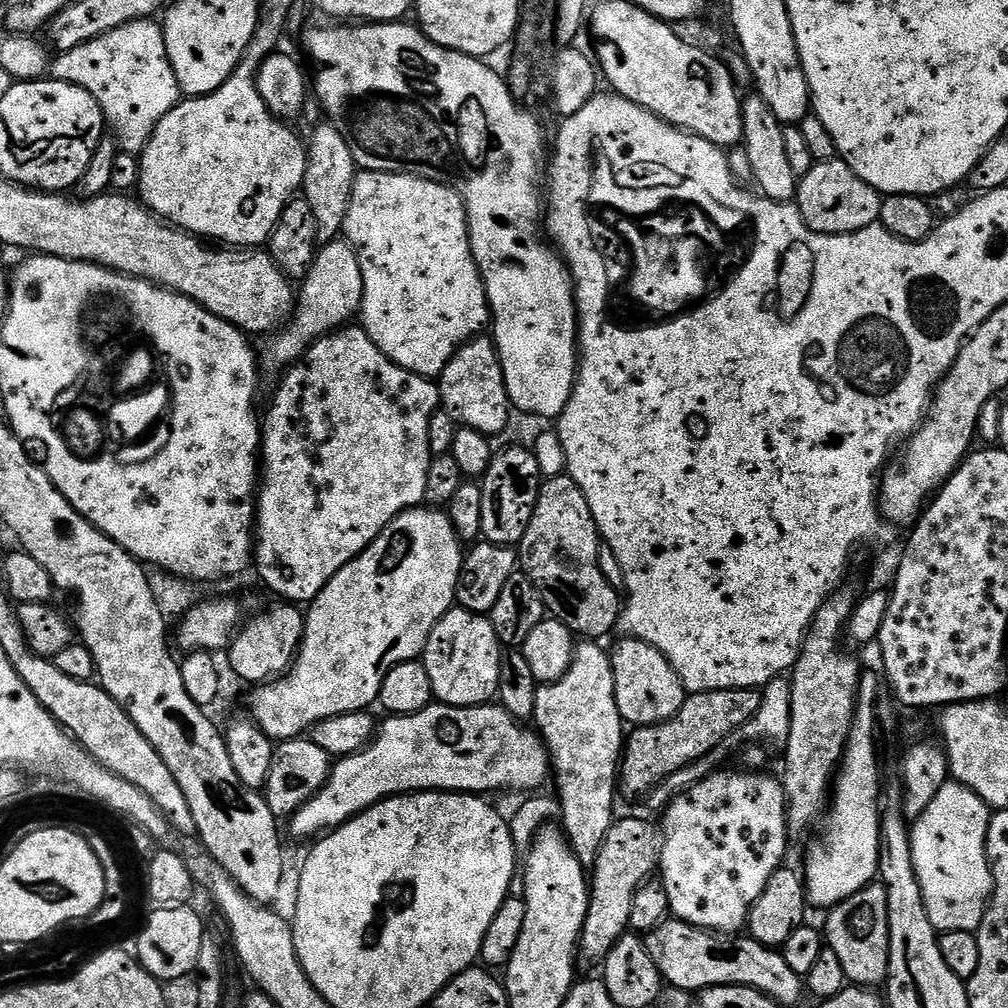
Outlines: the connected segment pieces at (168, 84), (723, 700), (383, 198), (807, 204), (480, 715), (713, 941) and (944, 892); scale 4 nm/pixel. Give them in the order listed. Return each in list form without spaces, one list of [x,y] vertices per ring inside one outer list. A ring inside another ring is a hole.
[[[152,18],[123,24],[106,34],[96,36],[82,46],[74,46],[74,50],[59,53],[51,65],[50,72],[55,79],[77,84],[79,88],[86,90],[96,99],[98,106],[104,112],[107,127],[111,131],[112,128],[116,131],[114,139],[119,151],[122,152],[133,154],[143,152],[160,119],[171,108],[176,107],[182,99],[178,78],[174,74],[174,70],[170,66],[170,58],[166,54],[164,29]]]
[[[731,688],[730,690],[710,690],[709,692],[694,692],[685,699],[682,710],[661,724],[651,724],[645,728],[633,727],[627,733],[622,759],[618,769],[618,788],[628,796],[647,797],[652,788],[656,788],[667,776],[681,772],[687,764],[692,764],[711,752],[717,751],[720,743],[732,731],[742,730],[754,718],[760,705],[761,693],[755,688]]]
[[[357,171],[354,190],[350,198],[350,210],[346,210],[344,219],[343,239],[356,251],[358,262],[362,266],[362,282],[364,293],[358,313],[359,323],[364,332],[372,339],[374,346],[386,354],[398,367],[413,372],[415,376],[429,378],[439,377],[440,371],[448,365],[448,359],[456,352],[457,347],[465,340],[471,340],[473,335],[485,327],[490,316],[488,297],[484,295],[484,283],[480,281],[480,271],[472,257],[470,242],[468,241],[468,220],[464,216],[464,199],[446,184],[439,184],[433,180],[424,180],[420,176],[408,176],[404,172],[365,172]]]
[[[814,114],[804,116],[798,126],[802,130],[802,138],[810,149],[813,161],[816,161],[806,175],[799,177],[794,201],[800,219],[806,222],[809,233],[821,236],[848,236],[851,232],[877,223],[880,219],[881,193],[862,182],[862,178],[858,178],[854,170],[850,170],[845,160],[834,158],[837,150],[833,139]]]
[[[433,702],[420,712],[415,712],[413,716],[394,716],[389,715],[388,721],[384,725],[379,725],[378,731],[375,733],[374,739],[369,743],[368,747],[362,749],[361,752],[355,752],[353,756],[345,756],[337,759],[332,765],[331,772],[328,773],[328,781],[322,786],[322,790],[314,798],[310,798],[310,802],[292,813],[290,823],[292,823],[292,832],[296,836],[316,836],[319,837],[325,830],[335,830],[341,826],[347,825],[353,818],[359,817],[361,812],[371,808],[374,804],[379,804],[381,800],[387,800],[390,796],[402,796],[413,792],[458,792],[461,794],[488,794],[484,792],[496,792],[499,788],[505,788],[508,792],[524,792],[523,794],[532,794],[540,788],[544,783],[550,780],[550,757],[548,749],[545,748],[543,740],[531,727],[526,728],[523,723],[518,722],[508,713],[499,703],[489,702],[479,704],[476,708],[451,708],[448,704]]]
[[[669,918],[647,933],[646,947],[650,958],[658,966],[661,977],[671,987],[680,988],[689,994],[699,994],[702,989],[710,986],[737,984],[762,990],[770,998],[774,998],[777,1005],[796,1006],[801,1003],[806,992],[802,977],[794,974],[790,966],[786,966],[783,951],[767,948],[747,934],[709,932],[708,929],[696,928],[685,920]]]
[[[949,782],[938,790],[926,814],[911,825],[912,861],[926,914],[937,933],[975,933],[992,898],[992,865],[988,862],[988,803],[964,784]]]

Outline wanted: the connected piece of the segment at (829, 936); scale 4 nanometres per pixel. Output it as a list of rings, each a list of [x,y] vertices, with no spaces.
[[[873,882],[827,913],[826,944],[838,954],[842,970],[856,986],[883,985],[888,978],[888,907],[883,884]]]

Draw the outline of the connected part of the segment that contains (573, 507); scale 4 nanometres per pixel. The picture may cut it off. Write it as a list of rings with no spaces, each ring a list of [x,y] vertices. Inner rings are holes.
[[[567,474],[545,479],[540,486],[530,526],[526,526],[526,534],[518,545],[518,564],[538,590],[547,615],[551,619],[560,620],[580,638],[600,638],[596,636],[606,635],[620,622],[622,596],[614,586],[610,586],[598,566],[601,547],[600,531],[596,529],[594,514],[590,514],[586,494],[582,494],[582,490]]]

